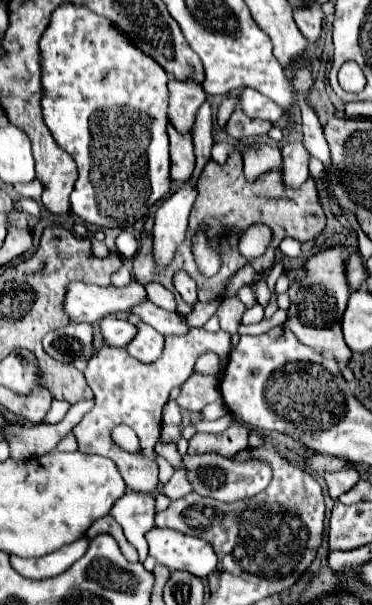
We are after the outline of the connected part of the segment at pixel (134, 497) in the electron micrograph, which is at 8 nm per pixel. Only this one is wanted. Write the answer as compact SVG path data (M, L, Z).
M127 492L117 500L111 516L123 526L127 540L139 552L139 562L143 562L147 558L145 534L155 526L155 498L151 494Z

